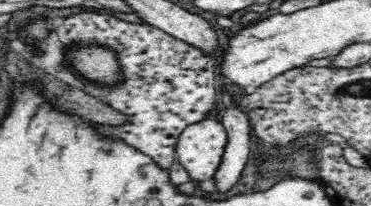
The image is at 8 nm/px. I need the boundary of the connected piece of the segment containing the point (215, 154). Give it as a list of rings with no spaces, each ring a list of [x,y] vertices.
[[[208,118],[189,125],[181,133],[176,143],[176,161],[187,170],[191,180],[213,178],[225,153],[227,135],[222,122]]]

